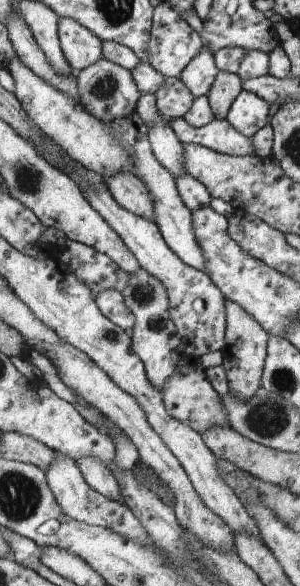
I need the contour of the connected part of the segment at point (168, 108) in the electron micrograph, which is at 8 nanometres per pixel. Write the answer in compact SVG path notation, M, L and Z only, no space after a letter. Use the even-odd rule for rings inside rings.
M166 77L154 94L157 110L166 120L185 117L192 109L195 97L179 77Z

